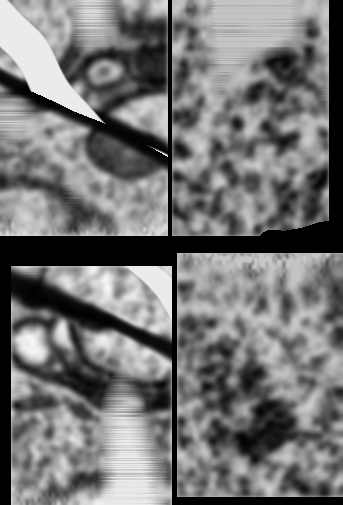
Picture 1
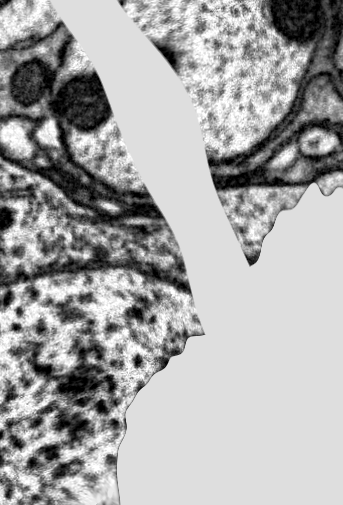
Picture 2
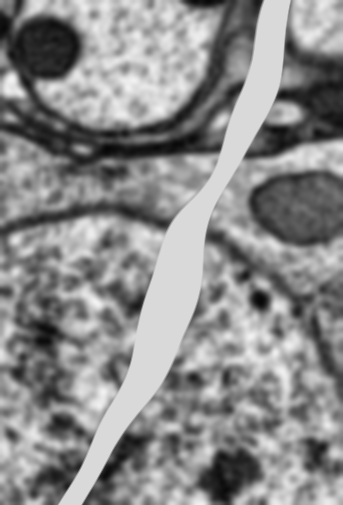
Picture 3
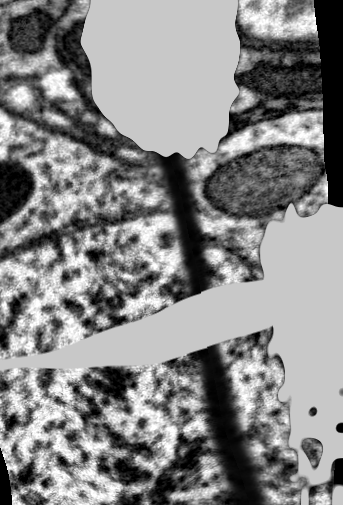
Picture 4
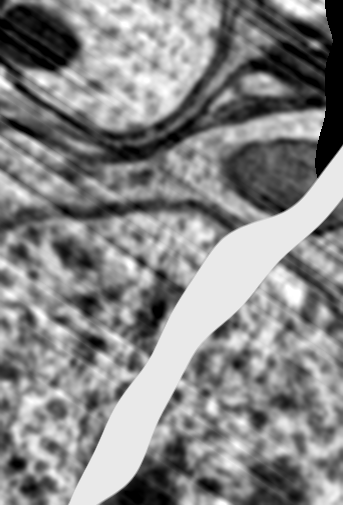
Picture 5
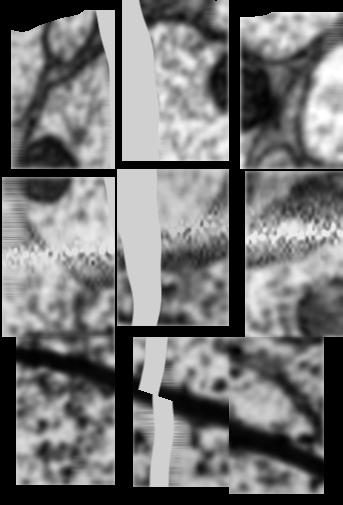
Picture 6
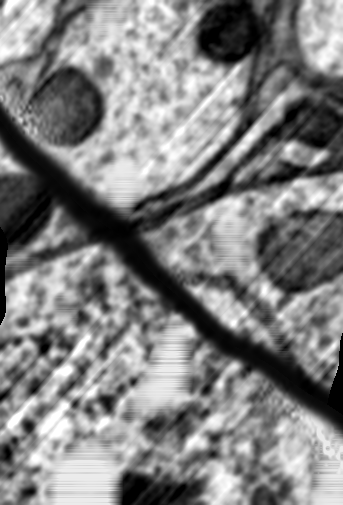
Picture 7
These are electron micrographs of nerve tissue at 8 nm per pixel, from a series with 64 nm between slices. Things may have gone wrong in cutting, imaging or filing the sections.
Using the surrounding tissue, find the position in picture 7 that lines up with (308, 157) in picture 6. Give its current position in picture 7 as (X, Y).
(306, 74)

